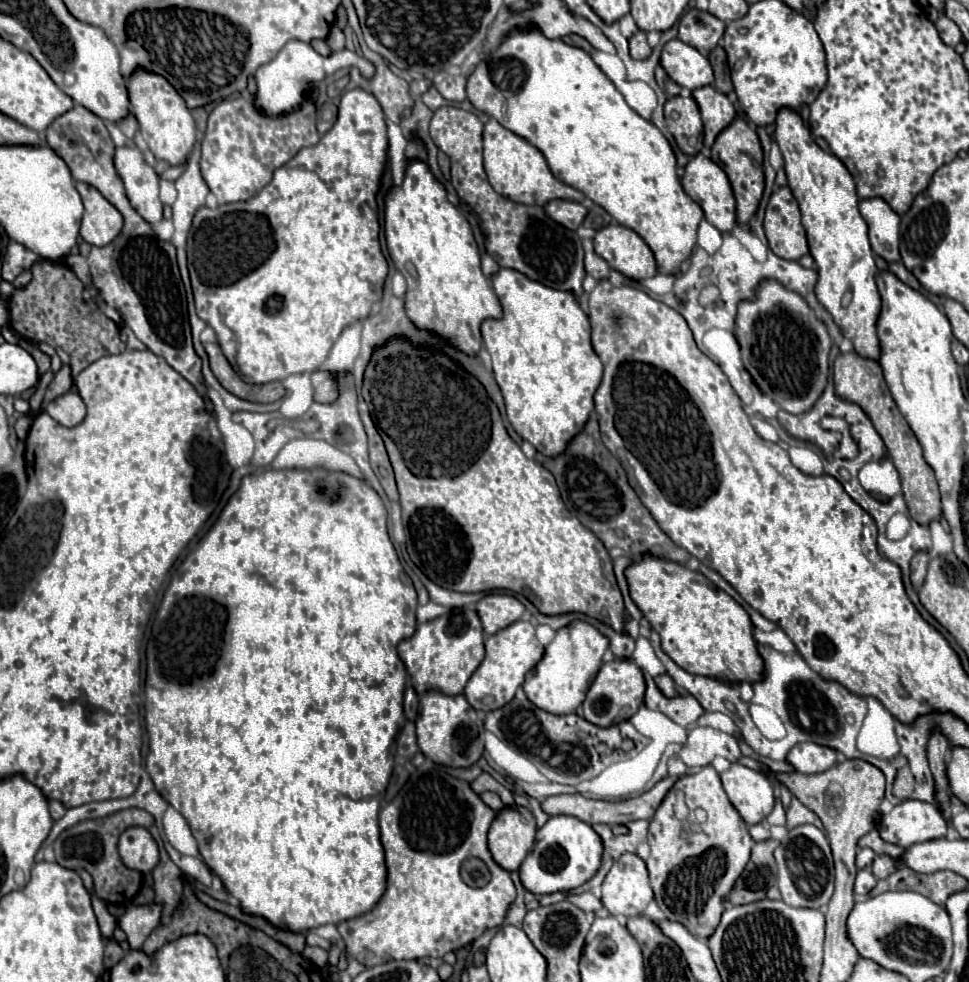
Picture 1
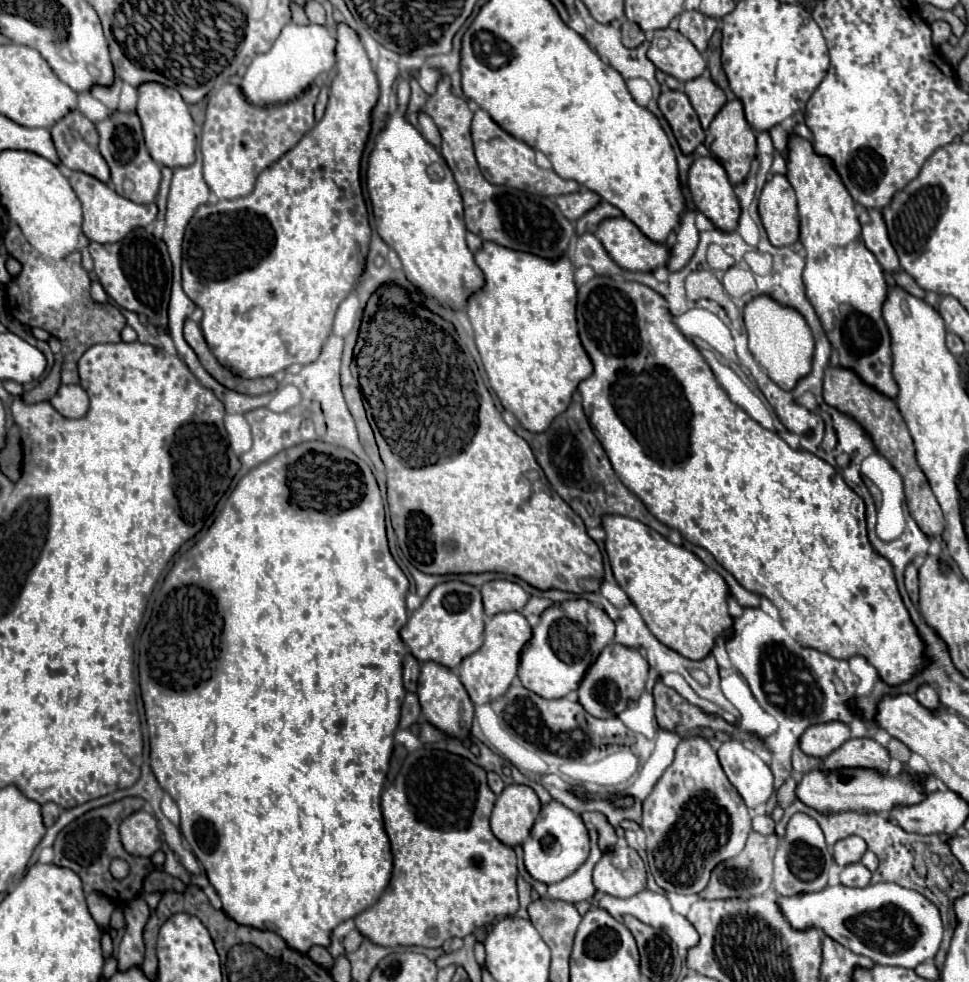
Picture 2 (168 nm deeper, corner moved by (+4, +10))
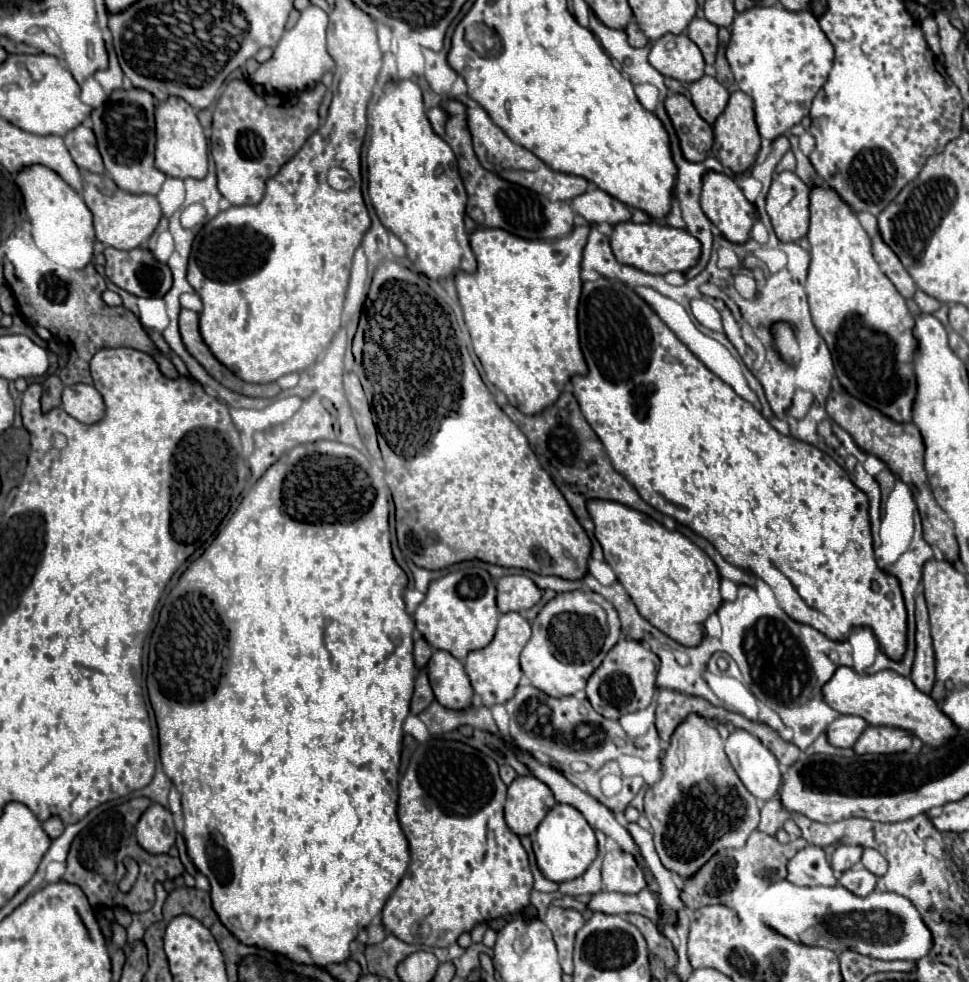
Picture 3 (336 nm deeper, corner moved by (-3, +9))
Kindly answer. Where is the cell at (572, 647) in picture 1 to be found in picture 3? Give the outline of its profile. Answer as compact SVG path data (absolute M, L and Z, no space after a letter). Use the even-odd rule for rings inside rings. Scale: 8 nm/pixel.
M566 591L548 601L532 621L532 637L520 655L522 673L550 697L566 697L586 687L592 671L620 639L620 619L610 601L594 591Z

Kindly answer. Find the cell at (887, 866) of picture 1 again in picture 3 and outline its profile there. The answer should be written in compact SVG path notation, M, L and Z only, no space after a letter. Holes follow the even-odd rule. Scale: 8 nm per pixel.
M864 849L864 853L862 853L862 865L870 873L874 873L876 877L882 877L886 873L886 869L888 869L886 859L876 849Z

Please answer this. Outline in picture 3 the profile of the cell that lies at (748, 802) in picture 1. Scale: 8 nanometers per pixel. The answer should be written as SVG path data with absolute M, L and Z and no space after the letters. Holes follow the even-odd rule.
M734 729L726 739L726 755L744 787L752 795L760 799L772 799L778 793L778 759L758 737L744 729Z

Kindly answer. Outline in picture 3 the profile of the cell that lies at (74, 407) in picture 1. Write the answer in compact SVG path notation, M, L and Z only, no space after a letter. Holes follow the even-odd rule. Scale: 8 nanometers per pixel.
M78 383L78 385L64 387L62 403L64 403L64 411L68 415L72 415L74 419L78 419L80 423L86 423L86 425L98 423L104 417L102 395L98 397L98 391L92 385Z

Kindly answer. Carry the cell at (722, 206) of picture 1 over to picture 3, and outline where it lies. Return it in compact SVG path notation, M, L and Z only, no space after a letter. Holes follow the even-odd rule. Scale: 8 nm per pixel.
M708 173L708 177L704 177L704 189L702 189L702 209L706 213L706 217L720 229L720 233L732 241L732 243L746 243L750 239L750 229L752 225L758 221L758 211L754 207L754 203L750 203L742 189L738 187L738 183L724 175L724 173Z

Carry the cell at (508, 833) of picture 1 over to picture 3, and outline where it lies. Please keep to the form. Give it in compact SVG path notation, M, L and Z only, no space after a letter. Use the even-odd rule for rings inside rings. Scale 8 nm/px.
M518 775L508 787L508 799L504 805L504 817L508 827L524 837L536 831L546 811L556 805L556 799L548 785L532 775Z

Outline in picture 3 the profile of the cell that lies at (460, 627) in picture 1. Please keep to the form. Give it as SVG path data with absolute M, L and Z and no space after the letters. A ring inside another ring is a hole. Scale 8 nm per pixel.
M468 567L452 571L440 579L430 581L426 599L414 613L416 629L426 637L434 649L444 649L456 659L464 659L470 651L486 647L498 625L496 585L492 575L482 567Z

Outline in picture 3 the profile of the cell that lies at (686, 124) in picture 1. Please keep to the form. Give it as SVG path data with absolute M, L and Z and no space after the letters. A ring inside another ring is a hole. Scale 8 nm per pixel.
M668 95L664 101L668 117L676 129L680 149L688 161L704 161L712 149L712 127L696 113L686 95Z

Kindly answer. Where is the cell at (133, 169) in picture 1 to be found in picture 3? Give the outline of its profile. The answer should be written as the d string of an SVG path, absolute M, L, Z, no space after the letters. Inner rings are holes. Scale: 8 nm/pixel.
M136 87L112 91L104 107L92 111L94 135L106 173L124 191L156 195L166 181L166 175L154 167L154 113L154 97L148 91Z

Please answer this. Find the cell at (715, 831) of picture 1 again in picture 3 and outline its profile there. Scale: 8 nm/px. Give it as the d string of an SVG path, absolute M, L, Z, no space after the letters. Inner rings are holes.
M690 713L672 733L670 747L662 757L662 779L650 789L646 789L644 795L644 813L652 825L656 851L664 867L676 871L684 879L692 877L692 873L696 873L696 869L700 869L700 865L704 865L716 851L742 847L760 821L760 809L756 805L756 797L740 783L740 779L730 781L728 785L714 785L708 781L708 765L728 765L722 737L712 721L708 721L702 715Z

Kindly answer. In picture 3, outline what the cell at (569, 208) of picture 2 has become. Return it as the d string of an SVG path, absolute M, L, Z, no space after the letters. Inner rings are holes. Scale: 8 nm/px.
M592 189L582 193L580 197L572 199L572 209L582 215L588 223L622 223L632 219L632 211L620 203L618 199L610 197L602 189Z

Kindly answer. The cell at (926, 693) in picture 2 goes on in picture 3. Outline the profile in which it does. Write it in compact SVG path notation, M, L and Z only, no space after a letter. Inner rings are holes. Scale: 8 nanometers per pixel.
M920 593L916 597L916 657L910 673L912 683L924 691L930 693L934 685L934 649L930 639L930 627L928 627L928 611L924 595Z

